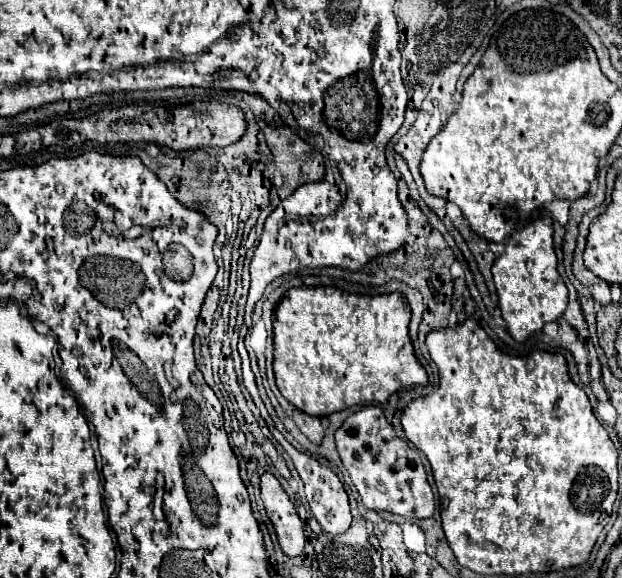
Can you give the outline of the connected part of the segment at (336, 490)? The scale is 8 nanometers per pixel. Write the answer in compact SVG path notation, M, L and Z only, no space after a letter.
M262 400L258 402L258 408L260 408L260 414L262 414L262 418L266 420L266 424L268 424L272 436L278 440L278 444L280 444L280 446L288 452L288 456L292 458L292 462L294 462L294 466L296 466L296 470L298 470L298 474L300 474L300 478L302 478L302 482L304 482L304 494L306 494L306 500L308 500L308 504L310 504L310 510L312 510L314 518L318 520L318 524L322 526L322 530L328 532L328 534L342 534L342 532L346 532L348 526L350 526L350 522L352 522L352 514L350 514L350 504L348 504L346 490L344 490L342 482L338 480L338 476L336 476L330 468L324 468L324 466L314 464L306 454L298 452L298 450L276 430L276 426L274 426L274 422L272 422L272 418L270 418L270 414L268 414L268 410L266 410L266 406L264 406Z

